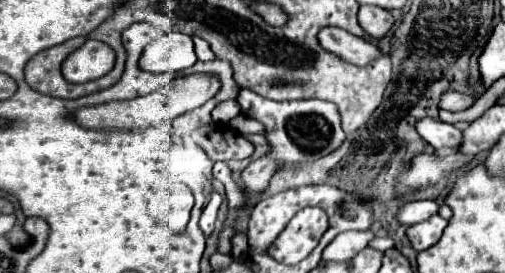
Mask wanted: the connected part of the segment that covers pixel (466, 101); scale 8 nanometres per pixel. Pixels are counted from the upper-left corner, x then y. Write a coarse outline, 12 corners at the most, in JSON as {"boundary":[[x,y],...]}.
{"boundary":[[447,91],[439,107],[461,111],[475,103],[473,95]]}

